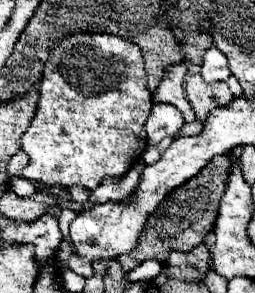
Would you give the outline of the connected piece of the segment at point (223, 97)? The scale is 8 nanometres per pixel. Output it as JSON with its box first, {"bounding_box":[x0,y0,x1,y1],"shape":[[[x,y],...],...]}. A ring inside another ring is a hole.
{"bounding_box":[186,73,234,123],"shape":[[[198,73],[194,75],[188,75],[186,79],[186,97],[196,113],[196,119],[200,123],[206,121],[208,113],[216,107],[224,107],[228,105],[234,97],[230,93],[230,87],[228,83],[220,81],[220,83],[206,83],[200,79]]]}

